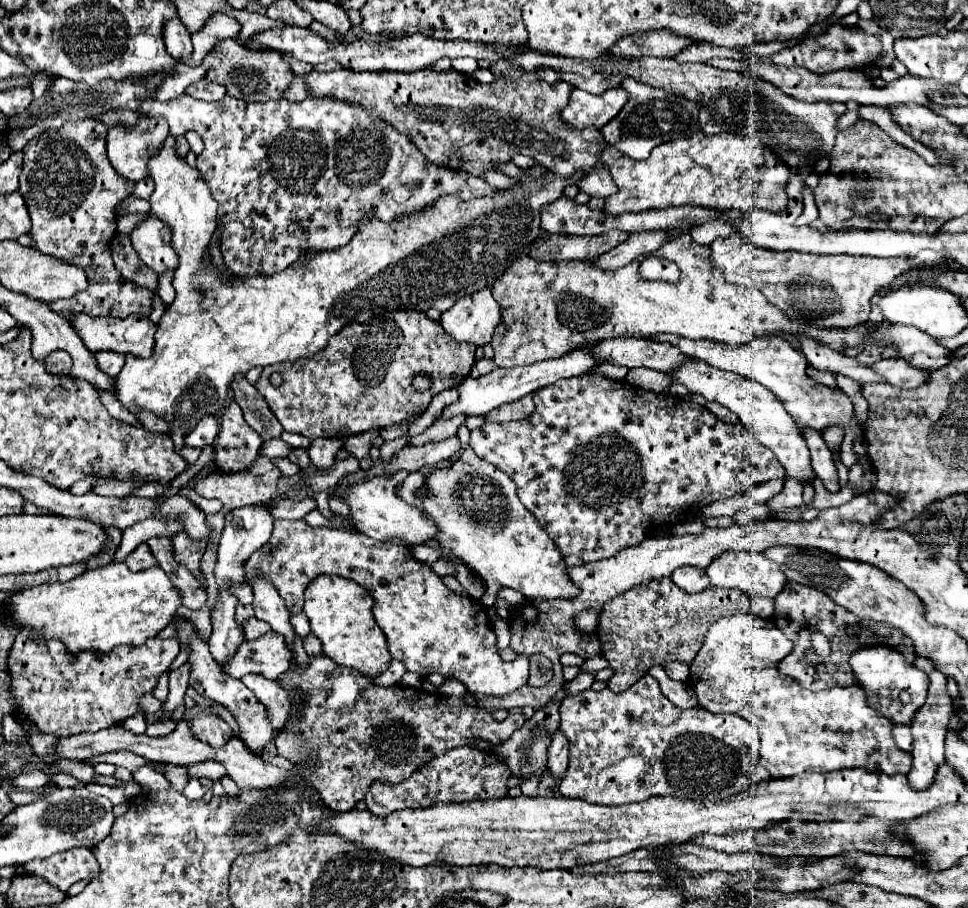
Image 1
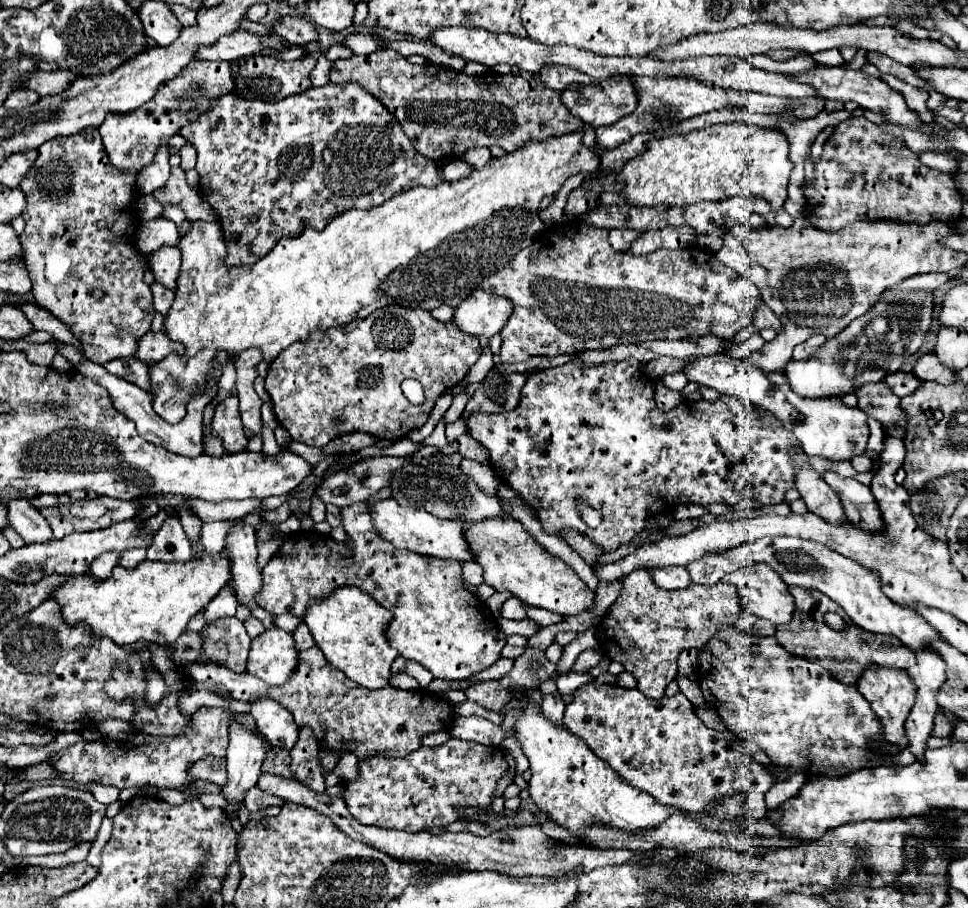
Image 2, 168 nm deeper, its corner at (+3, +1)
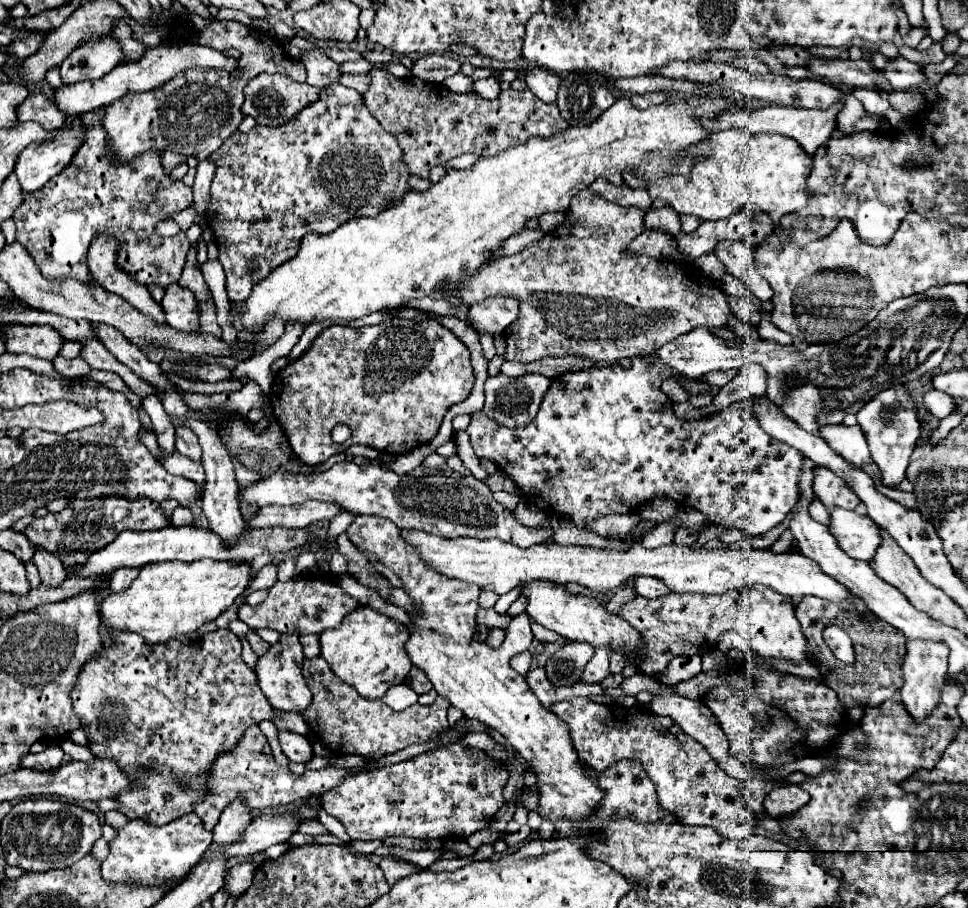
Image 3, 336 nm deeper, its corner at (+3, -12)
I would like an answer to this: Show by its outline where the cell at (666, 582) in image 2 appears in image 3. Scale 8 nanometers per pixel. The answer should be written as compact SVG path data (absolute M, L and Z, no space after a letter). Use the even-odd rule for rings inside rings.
M641 576L633 582L633 590L637 596L645 596L645 598L659 598L669 594L671 590L665 588L665 584L657 578L649 578L649 576Z

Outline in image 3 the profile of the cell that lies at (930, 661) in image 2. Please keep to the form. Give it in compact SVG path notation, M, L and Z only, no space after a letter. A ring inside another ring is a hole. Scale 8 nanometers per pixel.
M909 640L907 642L907 654L903 660L903 686L901 686L901 696L903 702L909 710L909 714L915 720L923 720L925 716L929 716L929 712L937 706L939 696L941 696L941 686L945 684L945 672L947 672L947 656L949 656L949 648L945 648L945 644L937 644L937 642L925 642L925 640Z

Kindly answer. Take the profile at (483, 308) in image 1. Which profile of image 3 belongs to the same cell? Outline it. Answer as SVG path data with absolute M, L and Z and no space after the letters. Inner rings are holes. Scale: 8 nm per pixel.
M493 296L493 298L477 302L469 308L469 324L477 332L487 330L491 334L501 334L517 316L519 316L519 304L517 304L517 298L513 298L513 296Z

